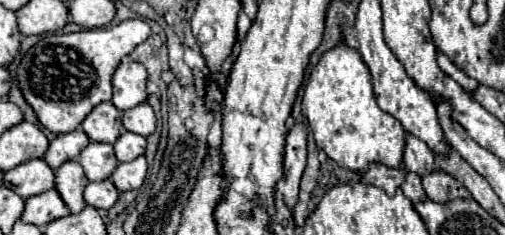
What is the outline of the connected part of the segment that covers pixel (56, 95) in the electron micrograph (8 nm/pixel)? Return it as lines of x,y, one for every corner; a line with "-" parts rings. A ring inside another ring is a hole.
126,19
116,27
46,35
24,55
18,67
20,89
46,129
70,133
82,125
82,119
98,103
112,99
112,75
116,67
122,57
130,55
148,37
150,27
142,19

